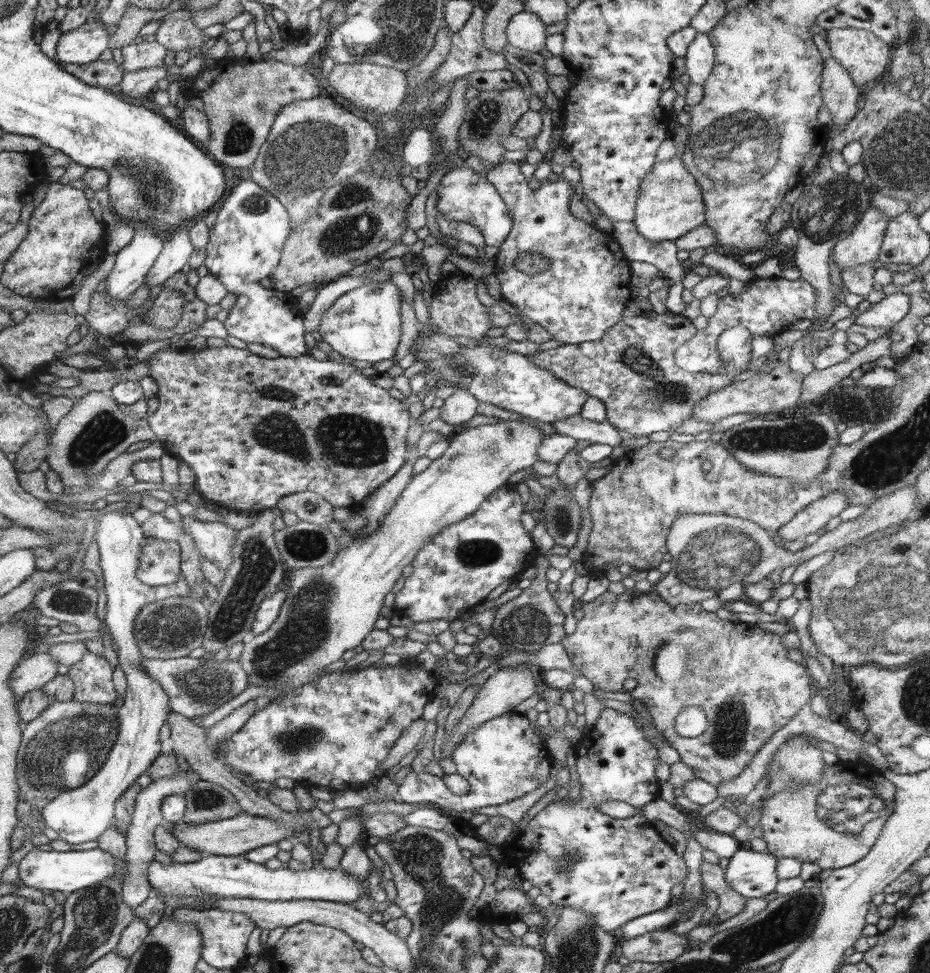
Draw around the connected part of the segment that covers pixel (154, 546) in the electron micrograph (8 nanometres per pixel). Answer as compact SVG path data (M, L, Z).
M144 540L137 578L151 587L176 583L181 576L180 548L174 541Z

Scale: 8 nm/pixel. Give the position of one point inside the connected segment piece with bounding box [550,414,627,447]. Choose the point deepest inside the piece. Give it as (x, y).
(576, 427)

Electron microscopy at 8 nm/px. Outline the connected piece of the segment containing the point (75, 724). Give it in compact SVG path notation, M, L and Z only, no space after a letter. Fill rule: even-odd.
M73 698L70 701L52 704L39 718L24 726L23 747L20 749L18 760L18 778L21 786L19 818L26 826L32 828L29 833L34 846L48 847L51 842L42 832L47 828L46 822L42 818L42 809L61 792L83 787L103 767L104 760L107 760L112 746L119 738L120 720L116 712L117 708L110 703L96 704ZM32 808L38 810L38 816L32 814Z

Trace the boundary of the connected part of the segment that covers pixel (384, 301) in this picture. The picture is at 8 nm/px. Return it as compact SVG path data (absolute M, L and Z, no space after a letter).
M392 279L380 283L368 283L342 294L324 313L318 332L342 356L364 362L390 360L396 354L402 336L402 316L400 316L402 296Z

